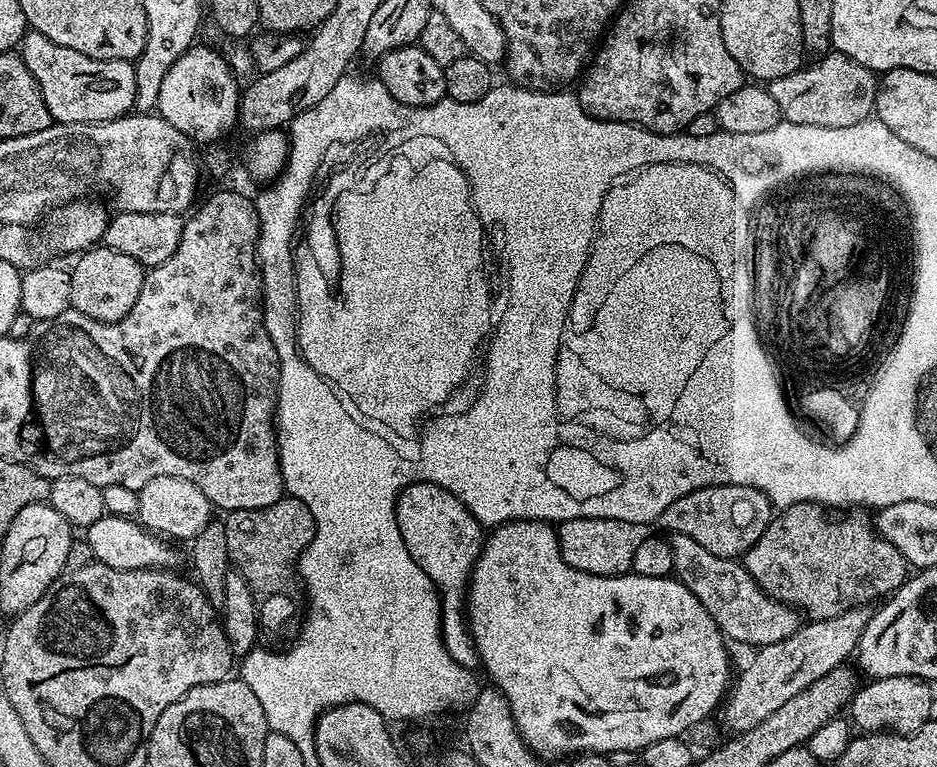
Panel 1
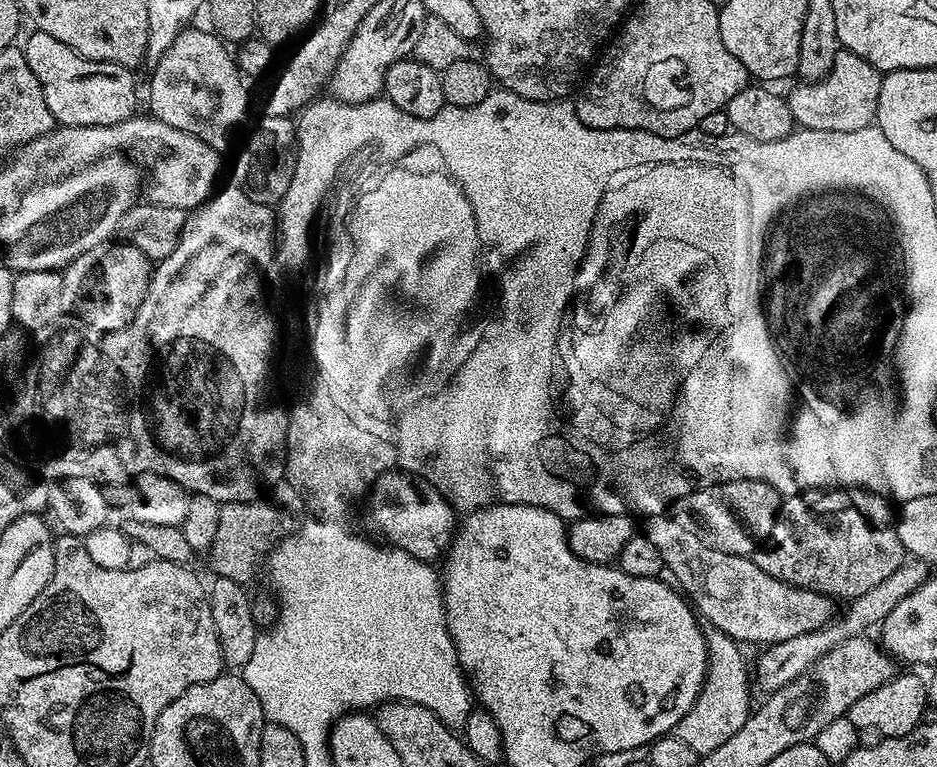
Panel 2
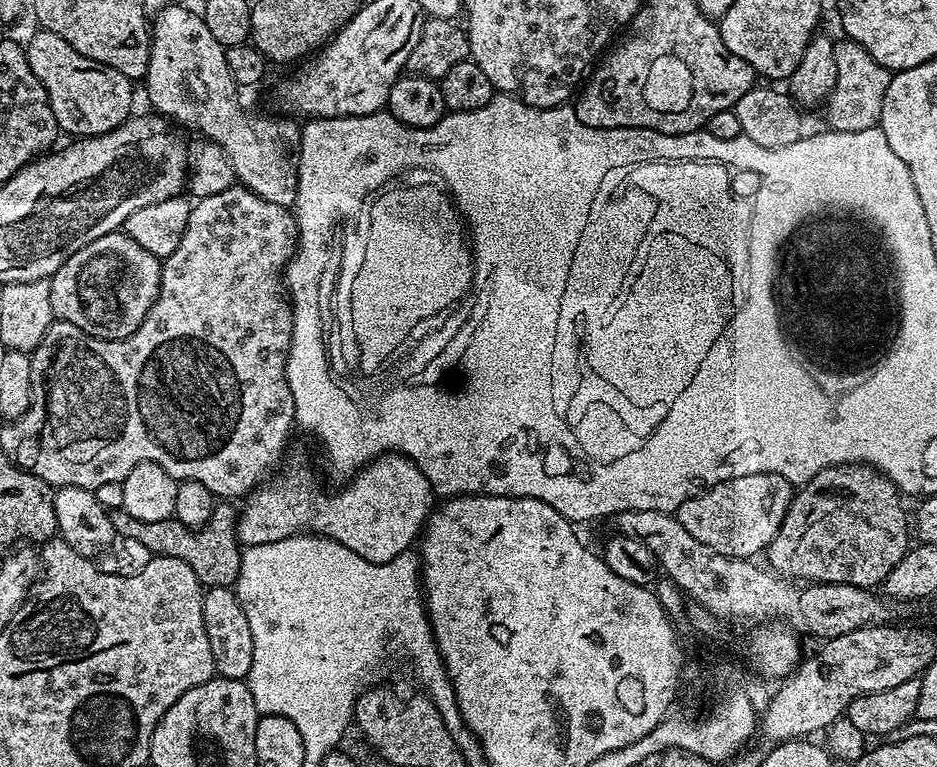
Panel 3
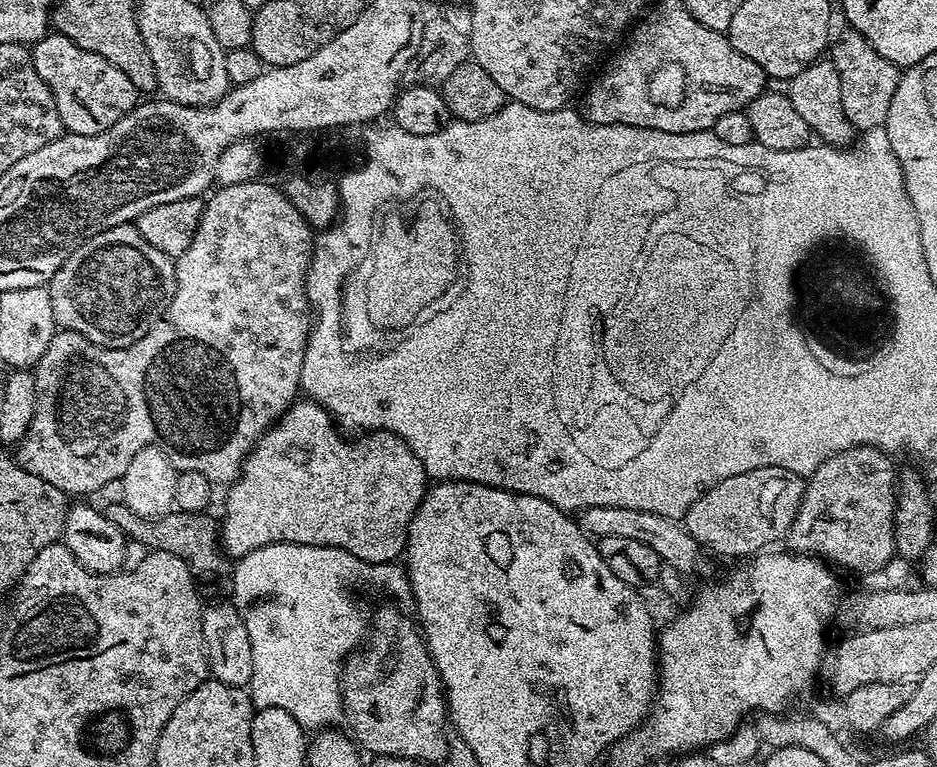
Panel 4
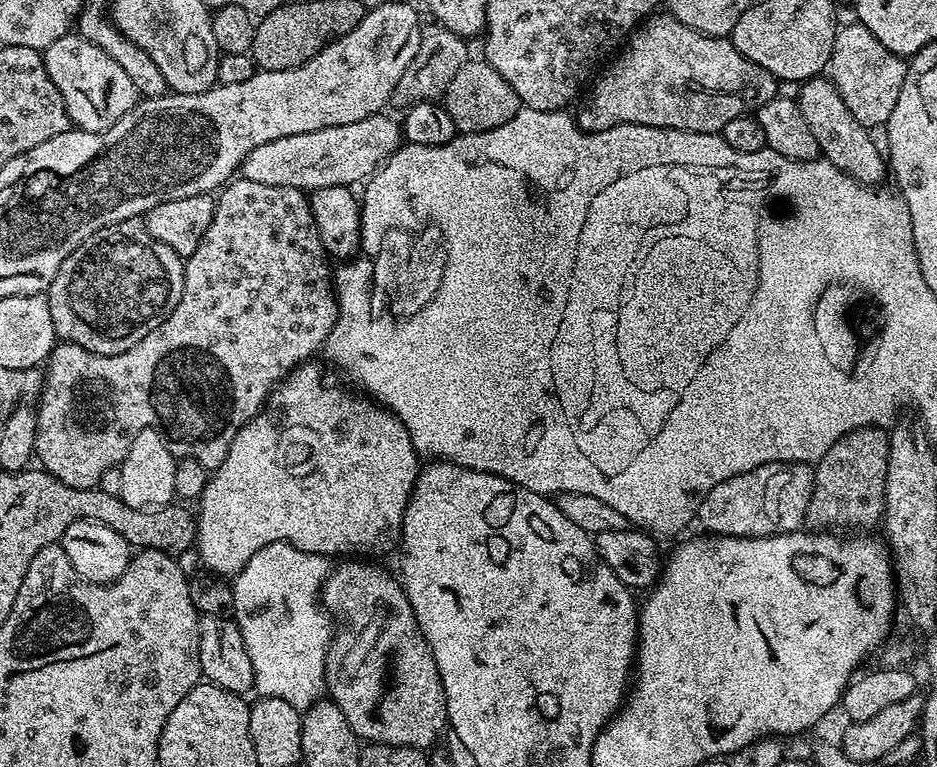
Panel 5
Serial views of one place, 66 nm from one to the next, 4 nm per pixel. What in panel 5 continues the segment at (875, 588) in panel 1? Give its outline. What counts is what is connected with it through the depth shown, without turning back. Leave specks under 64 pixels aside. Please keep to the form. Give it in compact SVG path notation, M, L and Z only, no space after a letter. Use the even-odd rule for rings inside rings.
M865 426L848 432L826 450L821 460L815 461L816 477L814 494L810 498L807 523L816 530L872 530L881 523L884 515L884 495L886 494L886 462L888 461L888 432L880 426Z

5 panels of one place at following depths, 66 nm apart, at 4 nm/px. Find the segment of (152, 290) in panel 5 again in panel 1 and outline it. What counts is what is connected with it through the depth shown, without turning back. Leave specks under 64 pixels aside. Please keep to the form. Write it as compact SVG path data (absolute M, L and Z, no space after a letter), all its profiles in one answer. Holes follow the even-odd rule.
M93 246L79 253L77 260L80 261L70 268L71 307L75 311L107 324L121 320L126 314L130 314L142 290L146 271L144 265L127 254L118 254L118 250L110 250L103 246Z

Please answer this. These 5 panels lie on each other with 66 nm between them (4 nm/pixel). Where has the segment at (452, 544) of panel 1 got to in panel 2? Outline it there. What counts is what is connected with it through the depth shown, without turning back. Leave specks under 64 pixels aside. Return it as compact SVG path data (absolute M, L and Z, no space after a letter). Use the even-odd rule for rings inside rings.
M386 472L372 485L366 500L368 520L377 532L375 535L391 547L406 550L408 556L425 562L433 562L439 556L441 559L447 553L458 527L455 510L432 484L435 483L413 478L407 472Z

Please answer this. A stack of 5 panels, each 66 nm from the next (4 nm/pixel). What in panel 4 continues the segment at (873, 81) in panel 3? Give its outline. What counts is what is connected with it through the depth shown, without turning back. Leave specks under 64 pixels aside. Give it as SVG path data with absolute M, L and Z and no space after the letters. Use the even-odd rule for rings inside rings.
M844 30L837 40L835 37L830 48L830 59L838 70L838 78L842 78L842 110L846 112L846 118L850 118L852 125L861 133L871 128L883 129L890 114L890 102L894 102L894 90L898 90L901 69L894 62L882 58L882 54L878 54L866 38L851 30Z

